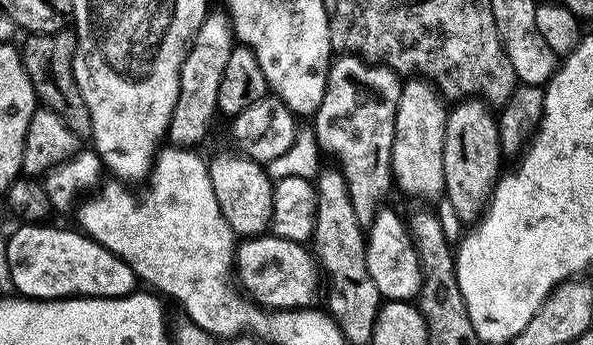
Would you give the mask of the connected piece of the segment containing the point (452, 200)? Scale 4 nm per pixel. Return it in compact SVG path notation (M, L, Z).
M464 99L447 112L445 129L445 203L466 225L474 225L483 218L495 185L501 178L499 166L505 156L499 144L499 120L492 108L482 99Z

